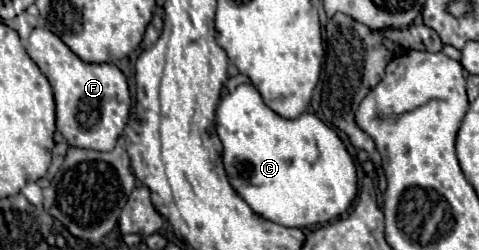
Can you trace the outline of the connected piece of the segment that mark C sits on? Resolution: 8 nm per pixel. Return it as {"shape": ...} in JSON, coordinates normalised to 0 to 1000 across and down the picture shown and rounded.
{"shape":[[[501,336],[484,376],[476,376],[451,432],[451,536],[468,584],[468,672],[484,752],[514,800],[514,816],[555,880],[585,904],[639,912],[656,896],[676,896],[710,856],[718,856],[747,760],[743,664],[727,616],[718,568],[697,512],[676,496],[664,464],[635,448],[614,480],[597,480],[564,440],[543,368],[526,336]]]}

